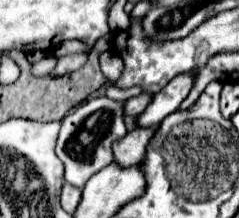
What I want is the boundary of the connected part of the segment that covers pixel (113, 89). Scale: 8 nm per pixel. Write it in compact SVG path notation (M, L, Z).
M108 84L108 88L106 88L106 96L108 98L112 98L112 100L120 100L120 102L126 102L128 98L132 98L132 96L138 96L142 90L138 88L138 86L132 86L132 88L118 88L118 86L114 86L114 84Z

